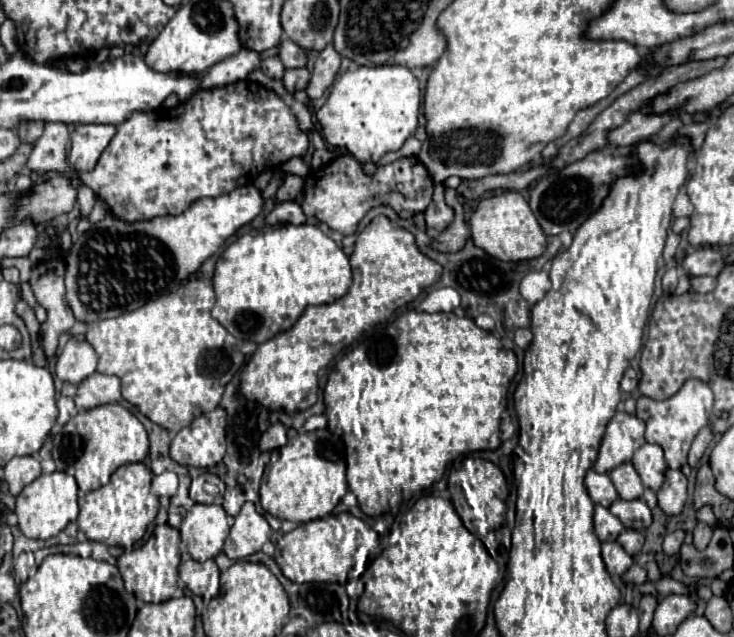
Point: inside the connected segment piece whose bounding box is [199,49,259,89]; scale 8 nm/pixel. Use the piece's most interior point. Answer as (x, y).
(235, 68)

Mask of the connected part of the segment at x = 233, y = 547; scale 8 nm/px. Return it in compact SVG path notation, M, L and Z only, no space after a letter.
M245 503L241 507L239 515L235 517L231 533L225 539L223 551L233 561L245 559L245 557L261 551L263 543L267 543L269 537L271 537L269 523L263 519L263 515L259 515L255 511L253 503Z

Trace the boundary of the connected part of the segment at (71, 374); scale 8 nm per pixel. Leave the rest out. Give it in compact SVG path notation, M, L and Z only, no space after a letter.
M69 339L61 355L57 357L57 377L61 381L79 385L83 379L95 373L97 353L87 341Z

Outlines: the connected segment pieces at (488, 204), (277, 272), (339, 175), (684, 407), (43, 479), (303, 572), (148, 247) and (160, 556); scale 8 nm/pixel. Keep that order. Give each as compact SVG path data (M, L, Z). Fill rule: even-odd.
M503 191L501 195L481 199L469 219L469 227L473 243L495 259L527 261L539 257L547 247L547 239L537 219L533 217L527 201L517 191Z
M283 225L259 231L249 231L233 241L223 255L217 259L213 289L217 295L215 307L211 315L237 339L263 343L277 335L279 331L289 329L305 307L309 305L325 305L343 297L351 285L351 267L347 255L341 247L319 231L315 225Z
M341 155L329 161L325 167L313 171L305 179L305 189L303 189L303 211L307 217L317 217L319 221L327 223L329 229L339 231L341 235L351 235L357 229L357 223L367 215L369 209L377 205L391 205L403 219L411 219L413 215L421 213L427 209L433 193L433 181L427 175L425 167L421 169L419 161L415 157L409 159L399 159L395 163L383 165L377 169L373 177L363 175L361 165L349 157ZM397 179L407 183L407 187L413 187L413 197L405 197L397 191Z
M689 379L679 393L665 401L653 401L649 397L639 397L637 399L637 417L645 421L647 431L645 439L649 443L657 443L665 451L665 461L671 469L679 469L683 463L687 463L687 451L699 433L701 427L707 425L707 419L713 409L713 391L707 383L699 379Z
M55 471L51 475L37 477L17 497L15 513L17 513L17 519L19 519L19 529L21 529L21 533L25 537L31 537L31 539L51 539L51 537L59 535L67 527L67 523L77 519L77 513L79 513L75 477L67 475L63 471Z
M341 513L339 517L323 517L309 523L301 523L297 529L285 533L277 541L275 561L283 575L293 583L341 583L345 585L347 573L353 567L353 555L359 545L359 527L365 523L351 513Z
M247 185L221 197L199 199L181 215L135 223L107 215L103 221L93 223L67 255L67 307L77 321L95 323L135 311L147 301L175 291L175 279L183 281L195 273L207 257L223 247L227 237L257 217L261 207L261 193L253 185Z
M161 525L161 527L155 527L151 539L145 545L133 549L131 553L123 553L117 559L117 567L123 575L127 591L135 593L137 599L147 601L147 603L149 601L151 603L161 603L161 601L171 599L171 595L177 589L177 580L179 579L180 541L180 532L177 529L173 529L169 525Z

